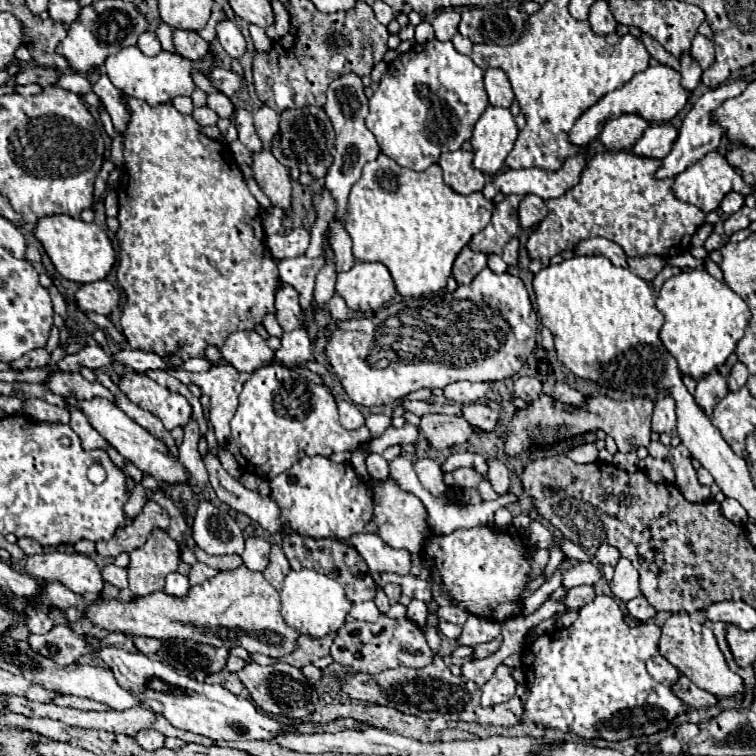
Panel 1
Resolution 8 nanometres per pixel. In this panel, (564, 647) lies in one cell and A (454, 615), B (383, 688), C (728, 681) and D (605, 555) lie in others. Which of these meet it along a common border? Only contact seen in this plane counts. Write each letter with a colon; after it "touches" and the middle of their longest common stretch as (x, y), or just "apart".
A: apart
B: touches (524, 701)
C: touches (663, 656)
D: apart

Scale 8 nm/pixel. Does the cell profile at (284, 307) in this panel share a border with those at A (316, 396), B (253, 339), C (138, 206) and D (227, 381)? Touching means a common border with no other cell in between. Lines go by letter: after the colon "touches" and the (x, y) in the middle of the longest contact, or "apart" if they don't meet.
A: apart
B: apart
C: touches (274, 298)
D: apart

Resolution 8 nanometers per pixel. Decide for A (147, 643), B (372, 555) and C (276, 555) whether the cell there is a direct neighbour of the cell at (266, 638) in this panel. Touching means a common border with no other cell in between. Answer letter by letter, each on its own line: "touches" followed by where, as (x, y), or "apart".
A: touches (148, 636)
B: apart
C: touches (269, 582)

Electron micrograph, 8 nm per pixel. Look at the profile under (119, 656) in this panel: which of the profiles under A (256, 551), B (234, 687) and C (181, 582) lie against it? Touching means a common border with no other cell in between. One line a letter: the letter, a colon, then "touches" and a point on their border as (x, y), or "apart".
A: apart
B: touches (221, 686)
C: apart

